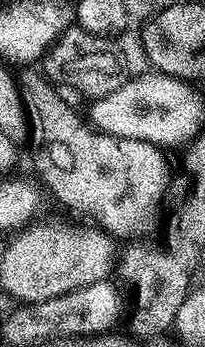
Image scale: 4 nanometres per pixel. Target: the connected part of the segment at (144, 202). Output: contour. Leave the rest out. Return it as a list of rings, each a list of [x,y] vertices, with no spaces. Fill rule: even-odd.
[[[23,70],[18,73],[17,83],[27,111],[31,164],[39,180],[64,204],[80,212],[88,221],[94,222],[113,238],[119,236],[147,236],[159,224],[159,203],[167,192],[167,179],[171,168],[167,165],[168,153],[158,144],[141,142],[137,138],[121,138],[99,131],[86,119],[83,120],[58,96],[56,85],[52,84],[42,71]]]

